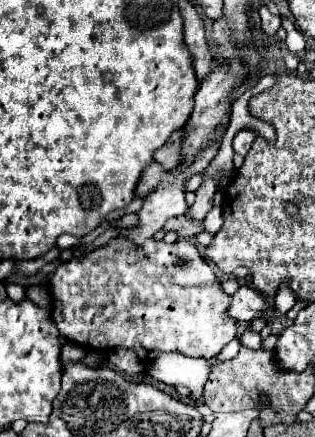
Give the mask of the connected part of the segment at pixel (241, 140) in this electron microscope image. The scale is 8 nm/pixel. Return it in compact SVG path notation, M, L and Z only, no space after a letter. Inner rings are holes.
M252 129L238 131L236 137L234 137L234 151L240 153L240 155L246 155L248 149L250 149L250 145L252 145L252 141L254 141L254 137L256 137L256 133Z

